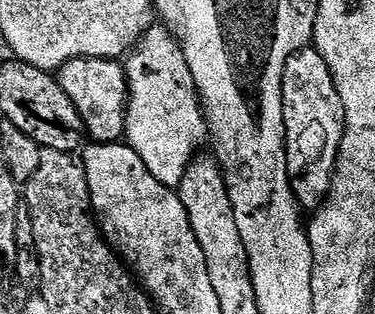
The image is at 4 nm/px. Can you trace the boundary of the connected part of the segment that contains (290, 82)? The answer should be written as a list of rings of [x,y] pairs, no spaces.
[[[313,46],[303,47],[288,57],[282,78],[282,104],[292,193],[299,208],[317,209],[325,203],[326,195],[330,192],[346,118],[344,105],[340,105],[340,93],[336,93],[336,81],[332,81],[332,73],[328,69],[328,61],[324,61]]]

